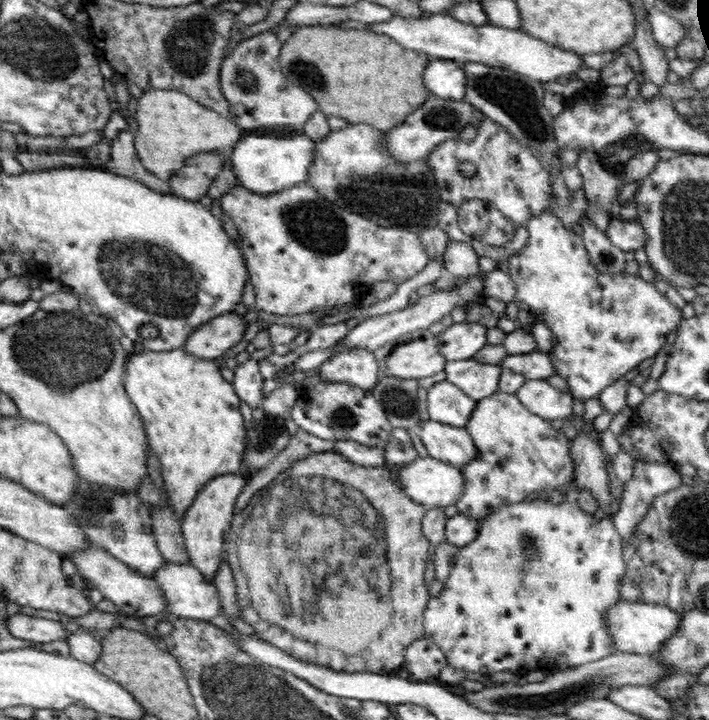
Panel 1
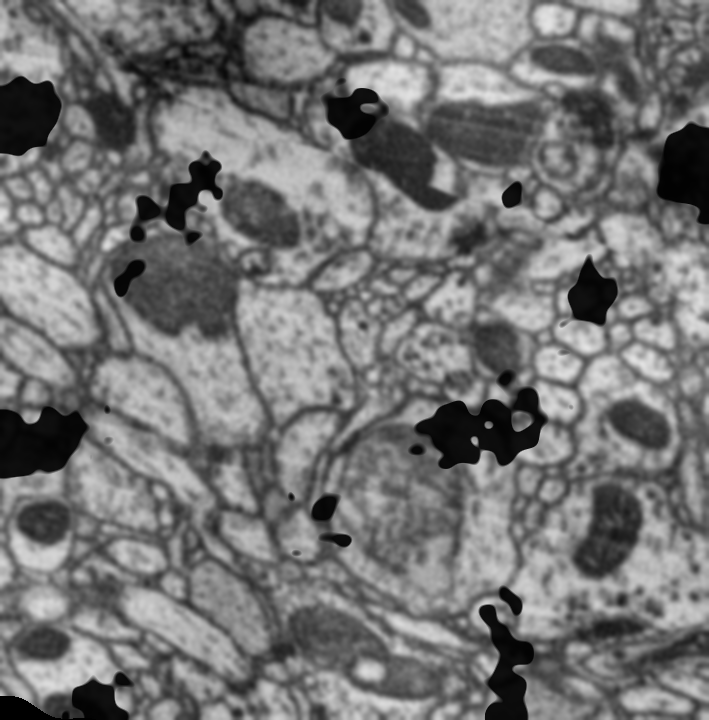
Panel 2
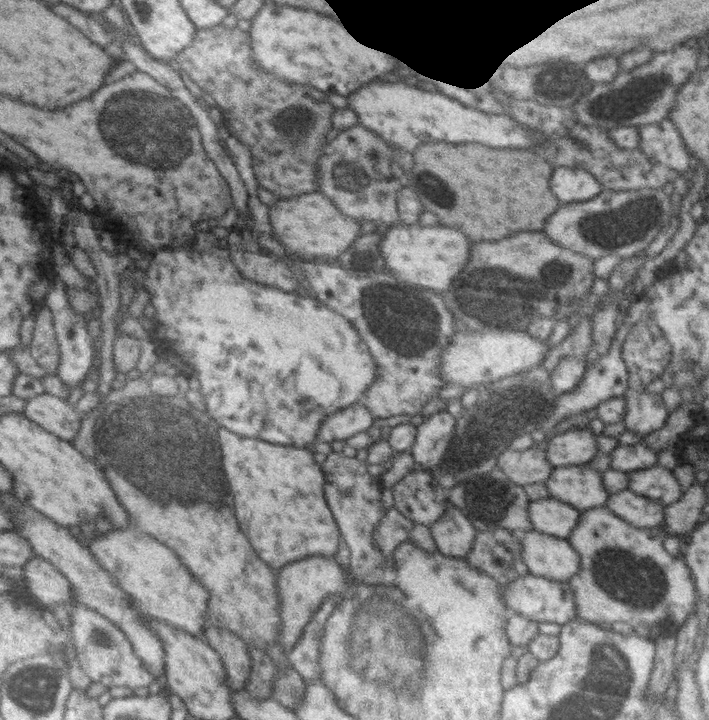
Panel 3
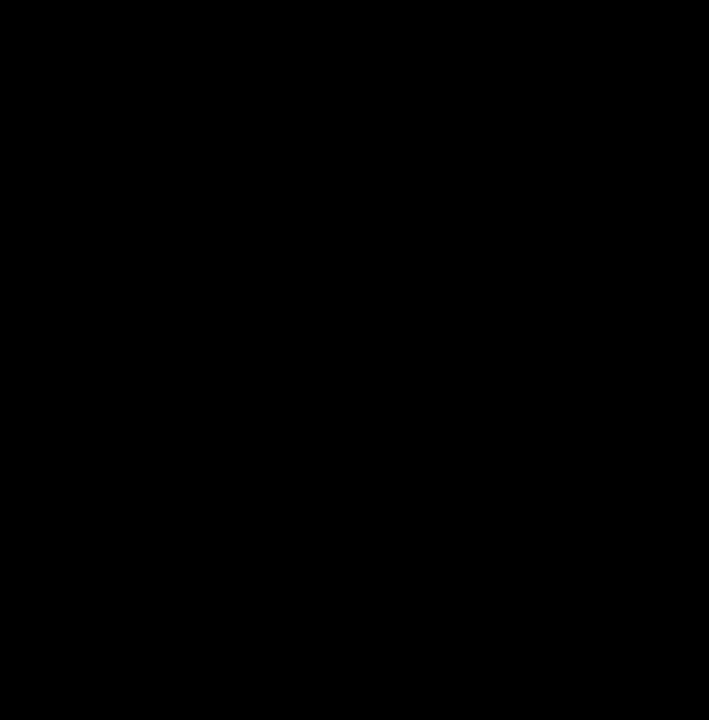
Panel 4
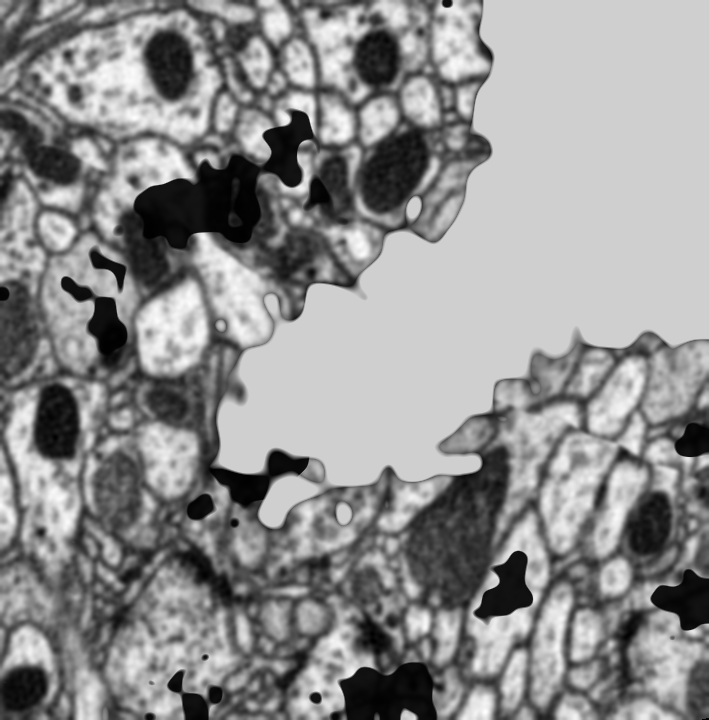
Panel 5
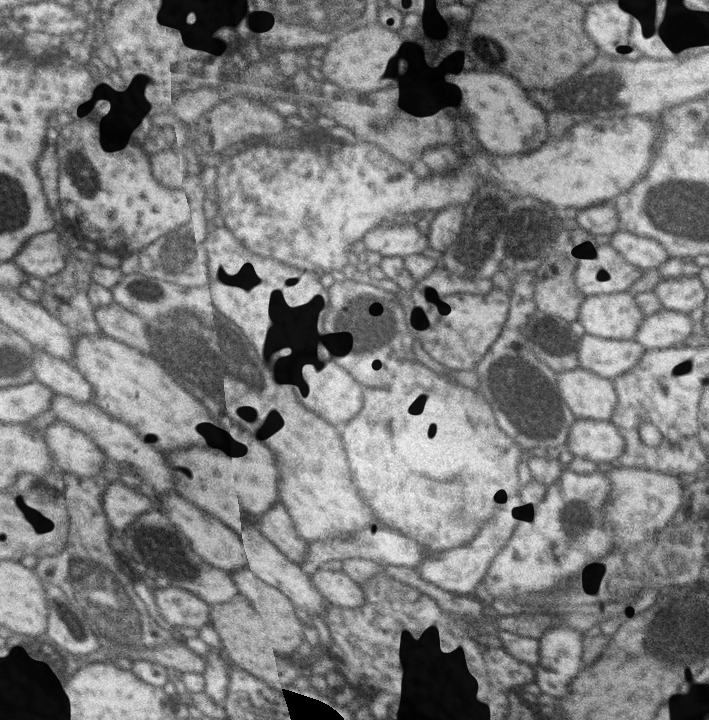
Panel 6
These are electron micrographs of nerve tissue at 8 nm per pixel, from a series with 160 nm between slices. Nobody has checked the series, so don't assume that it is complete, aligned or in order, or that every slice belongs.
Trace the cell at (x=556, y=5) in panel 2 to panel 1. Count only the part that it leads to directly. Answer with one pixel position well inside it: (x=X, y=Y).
(x=445, y=79)

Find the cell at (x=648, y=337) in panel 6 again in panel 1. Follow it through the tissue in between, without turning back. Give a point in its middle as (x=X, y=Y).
(x=540, y=398)

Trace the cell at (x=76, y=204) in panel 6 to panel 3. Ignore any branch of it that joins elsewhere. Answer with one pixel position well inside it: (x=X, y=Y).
(x=77, y=358)

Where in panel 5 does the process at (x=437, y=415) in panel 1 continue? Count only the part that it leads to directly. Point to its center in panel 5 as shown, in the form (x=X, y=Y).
(x=338, y=126)

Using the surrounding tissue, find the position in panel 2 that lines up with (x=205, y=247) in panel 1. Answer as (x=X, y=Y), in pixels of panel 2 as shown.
(x=318, y=184)

